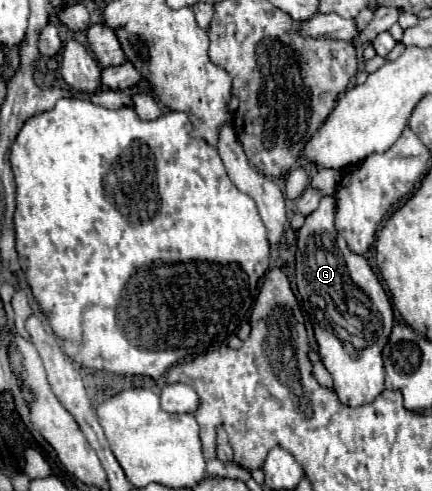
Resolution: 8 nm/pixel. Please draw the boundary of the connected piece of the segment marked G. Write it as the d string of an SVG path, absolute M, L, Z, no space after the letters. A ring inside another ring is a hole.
M325 195L297 231L297 289L313 323L319 355L333 377L337 397L341 403L357 407L371 403L383 391L381 349L393 329L393 307L365 257L347 249L333 219L335 199Z

